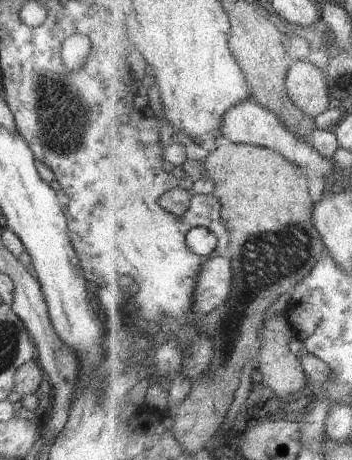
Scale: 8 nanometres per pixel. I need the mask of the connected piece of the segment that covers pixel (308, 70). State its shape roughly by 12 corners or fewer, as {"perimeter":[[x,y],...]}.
{"perimeter":[[293,61],[287,92],[305,115],[330,107],[325,73]]}

